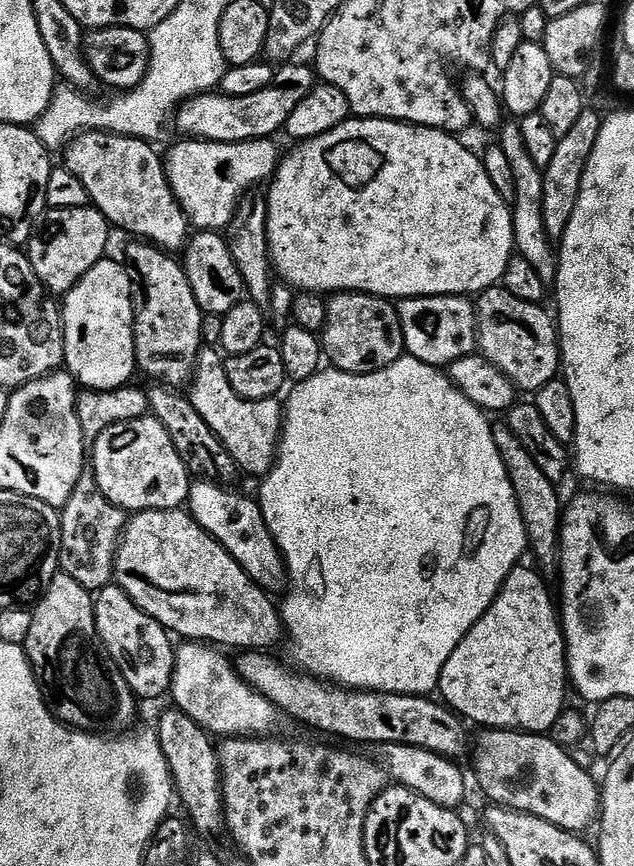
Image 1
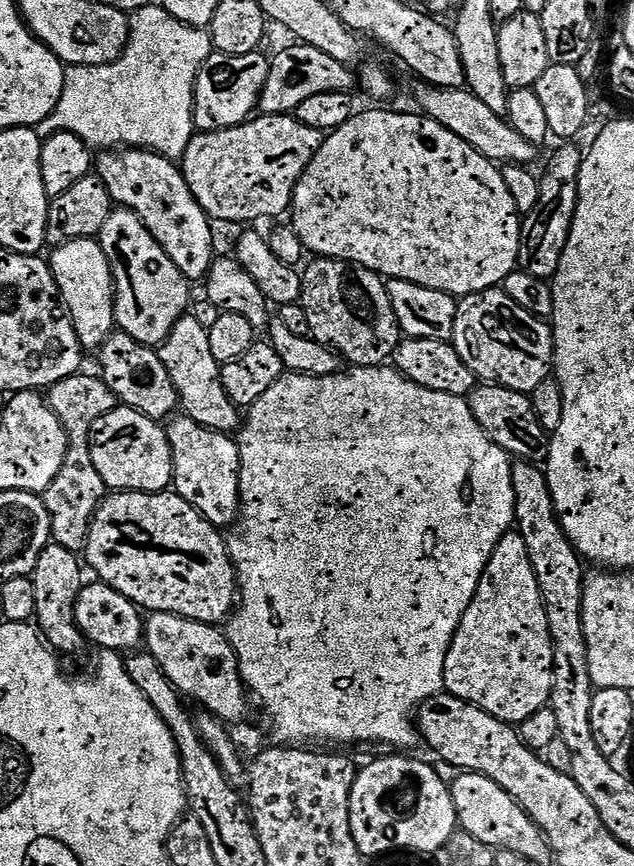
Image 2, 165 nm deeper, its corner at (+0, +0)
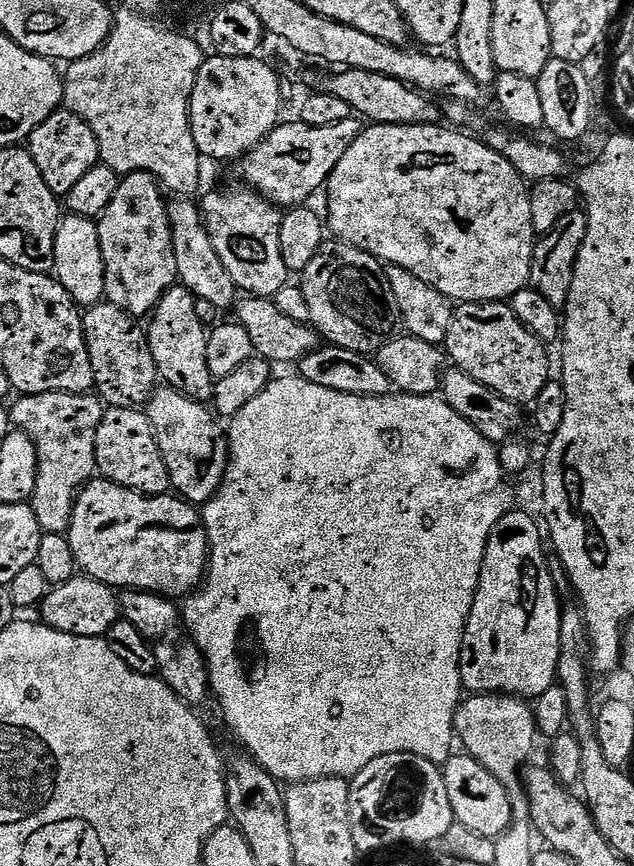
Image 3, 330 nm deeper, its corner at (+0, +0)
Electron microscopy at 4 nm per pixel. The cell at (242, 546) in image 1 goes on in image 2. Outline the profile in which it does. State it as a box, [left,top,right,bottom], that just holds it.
[166,414,240,529]

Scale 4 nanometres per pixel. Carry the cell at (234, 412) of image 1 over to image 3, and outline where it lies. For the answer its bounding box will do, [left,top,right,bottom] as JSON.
[146,286,214,402]

